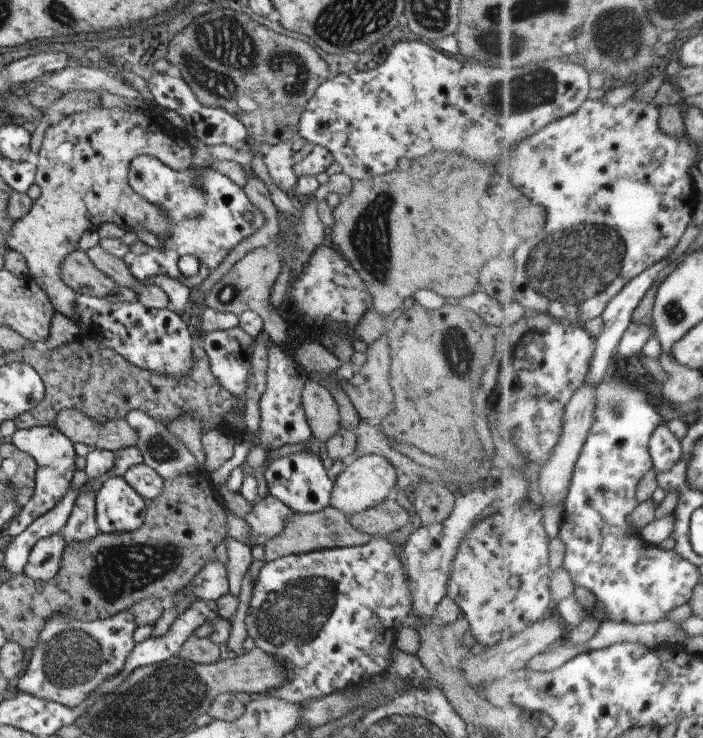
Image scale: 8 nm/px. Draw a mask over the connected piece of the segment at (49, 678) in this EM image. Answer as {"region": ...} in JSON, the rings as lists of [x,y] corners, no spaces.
{"region":[[[130,611],[89,622],[64,614],[52,616],[38,636],[24,676],[15,681],[15,689],[68,708],[82,704],[90,692],[96,692],[98,686],[108,680],[108,676],[116,676],[124,668],[126,656],[130,656],[136,646],[132,638],[136,628]]]}

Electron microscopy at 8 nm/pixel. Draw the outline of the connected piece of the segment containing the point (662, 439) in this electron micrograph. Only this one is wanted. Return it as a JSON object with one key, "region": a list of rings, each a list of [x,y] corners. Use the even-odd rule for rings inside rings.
{"region":[[[662,424],[653,436],[651,452],[655,469],[660,473],[672,470],[684,458],[683,440],[674,436],[674,432],[666,424]]]}

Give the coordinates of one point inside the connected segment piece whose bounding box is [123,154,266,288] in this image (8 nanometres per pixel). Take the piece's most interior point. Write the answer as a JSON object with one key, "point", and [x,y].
{"point":[207,220]}

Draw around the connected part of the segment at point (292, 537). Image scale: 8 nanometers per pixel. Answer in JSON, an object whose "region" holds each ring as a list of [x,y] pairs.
{"region":[[[329,506],[322,511],[294,514],[294,518],[282,530],[282,534],[278,534],[276,538],[272,538],[264,544],[265,560],[270,562],[270,560],[284,558],[284,556],[306,554],[306,552],[314,552],[314,550],[361,546],[368,544],[372,538],[374,537],[353,528],[345,514]]]}

